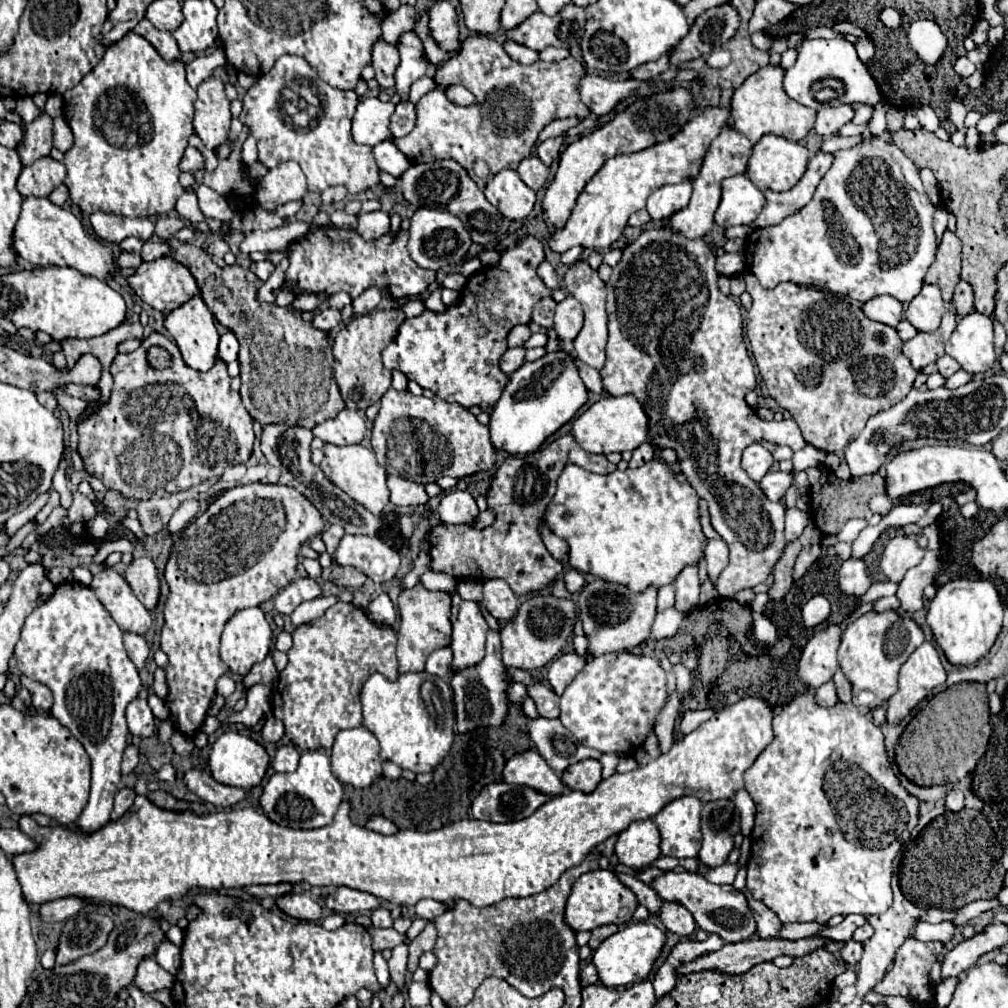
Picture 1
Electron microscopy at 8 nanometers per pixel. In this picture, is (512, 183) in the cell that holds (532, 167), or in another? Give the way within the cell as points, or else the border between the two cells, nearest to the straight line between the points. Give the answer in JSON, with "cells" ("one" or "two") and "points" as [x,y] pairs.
{"cells":"two","points":[[516,169],[524,184],[538,193]]}

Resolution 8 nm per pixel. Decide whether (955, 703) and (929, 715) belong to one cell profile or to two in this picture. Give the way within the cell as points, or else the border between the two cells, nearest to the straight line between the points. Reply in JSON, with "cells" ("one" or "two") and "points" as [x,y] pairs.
{"cells":"one","points":[[944,716]]}

